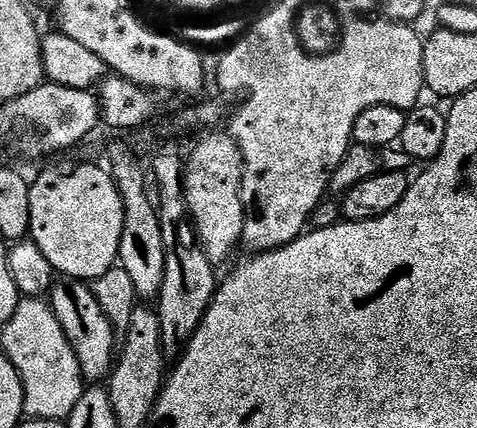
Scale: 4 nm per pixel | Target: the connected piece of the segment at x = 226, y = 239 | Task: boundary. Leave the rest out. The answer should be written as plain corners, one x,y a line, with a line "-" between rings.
208,133
204,140
192,151
192,156
187,156
184,169
184,194
188,205
188,213
196,228
196,234
200,237
200,245
213,264
220,265
223,259
232,255
232,250
241,246
242,225
244,224
244,210
238,194
238,188
244,172
244,158
238,149
238,145
232,140
231,134
216,135
220,133

